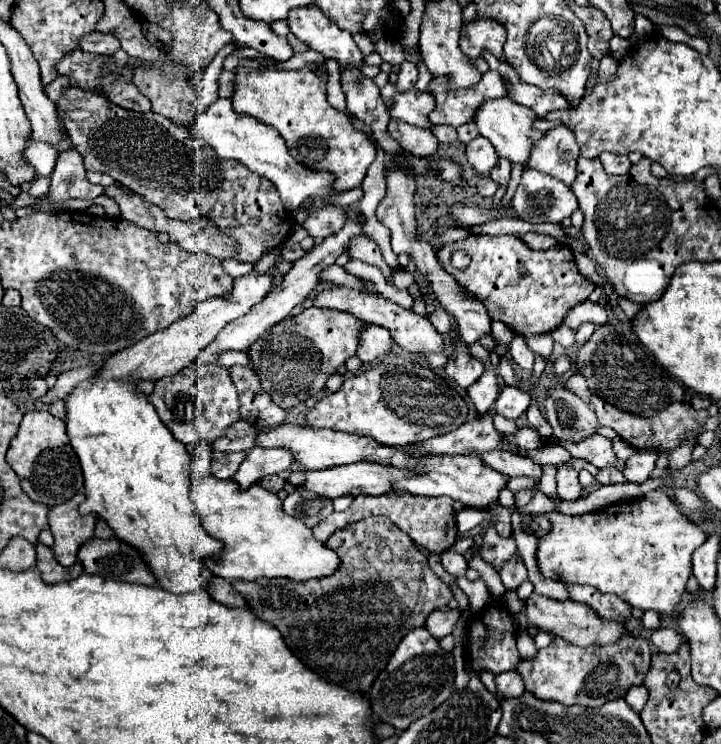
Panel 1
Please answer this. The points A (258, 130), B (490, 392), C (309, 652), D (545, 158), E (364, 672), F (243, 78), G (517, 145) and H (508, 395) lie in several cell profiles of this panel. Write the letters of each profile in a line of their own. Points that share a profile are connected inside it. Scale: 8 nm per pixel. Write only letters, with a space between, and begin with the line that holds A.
A
B
C E
D
F
G
H

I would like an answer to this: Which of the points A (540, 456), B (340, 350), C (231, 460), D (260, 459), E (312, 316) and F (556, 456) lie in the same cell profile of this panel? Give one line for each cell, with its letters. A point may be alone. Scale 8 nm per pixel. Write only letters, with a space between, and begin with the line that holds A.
A F
B E
C
D

